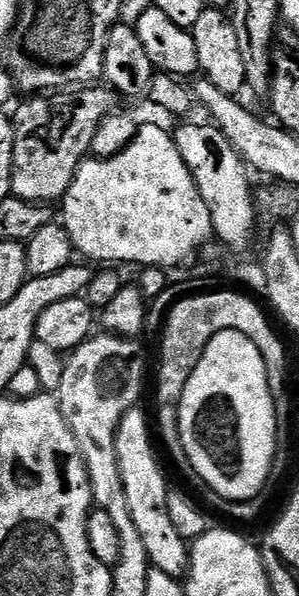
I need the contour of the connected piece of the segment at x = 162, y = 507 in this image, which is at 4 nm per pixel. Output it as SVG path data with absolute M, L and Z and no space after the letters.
M139 407L130 409L121 419L119 430L115 432L115 446L125 499L129 503L129 515L133 515L137 531L141 531L141 539L145 543L145 551L152 566L169 575L182 578L189 564L189 545L183 540L177 527L173 527L173 519L169 519L169 486L163 478L162 471L159 470L159 461L151 450L151 429L147 426L147 417L141 410Z

